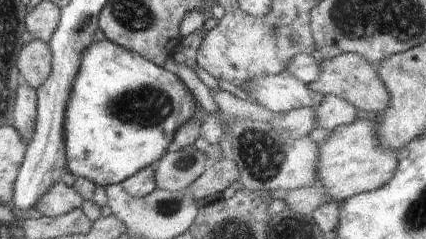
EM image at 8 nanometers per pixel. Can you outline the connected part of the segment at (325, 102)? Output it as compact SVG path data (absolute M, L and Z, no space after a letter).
M325 95L315 107L315 125L332 131L335 127L350 125L358 118L357 108L344 98Z

